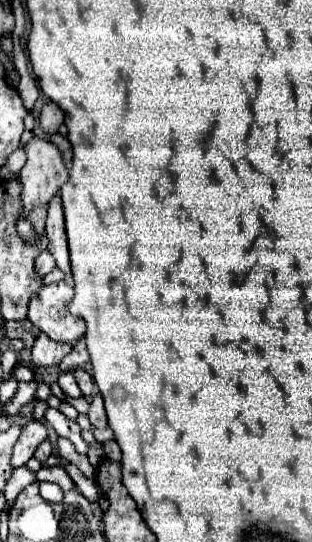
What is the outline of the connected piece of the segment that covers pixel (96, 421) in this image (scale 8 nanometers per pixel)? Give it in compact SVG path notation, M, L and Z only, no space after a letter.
M97 393L89 405L89 413L87 413L89 421L93 427L107 427L107 415L105 415L105 407L103 407L103 397Z

